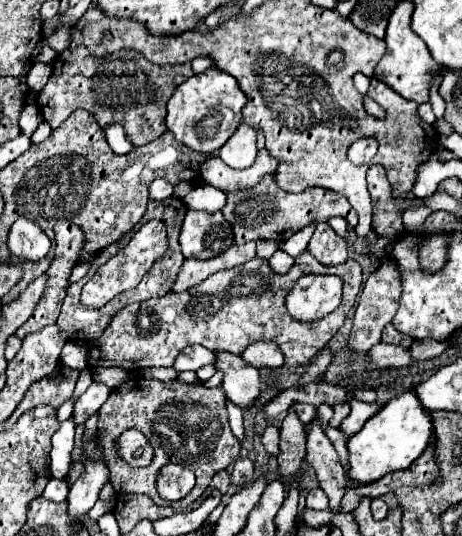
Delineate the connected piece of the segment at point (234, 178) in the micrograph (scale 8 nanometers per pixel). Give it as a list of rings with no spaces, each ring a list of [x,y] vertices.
[[[266,148],[258,152],[256,162],[246,170],[232,170],[220,160],[220,156],[212,154],[202,166],[202,178],[220,190],[242,190],[252,188],[264,174],[274,172],[274,168],[278,168],[278,162],[272,162],[272,156],[266,152]]]

